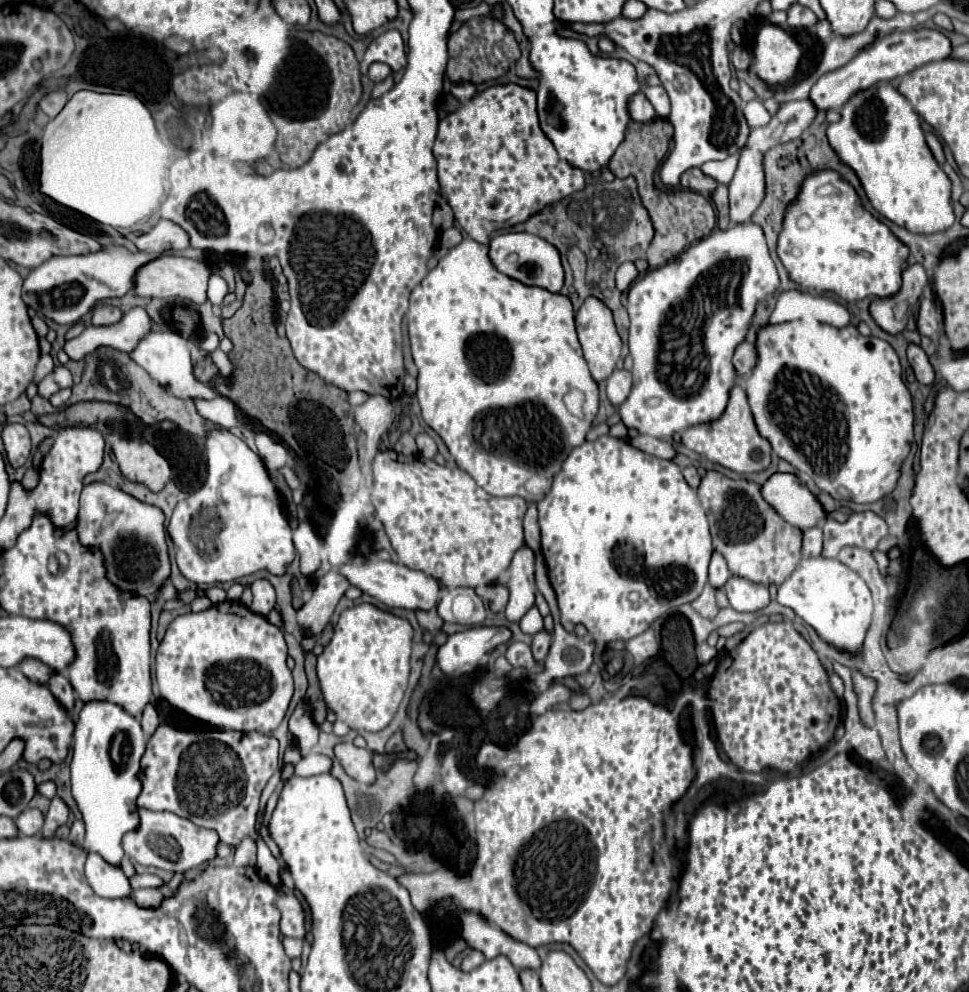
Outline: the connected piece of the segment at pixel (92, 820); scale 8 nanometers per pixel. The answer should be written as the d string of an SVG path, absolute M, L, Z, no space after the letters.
M87 702L75 724L69 768L71 794L87 828L83 848L99 854L111 866L121 866L121 840L139 824L137 796L141 794L139 772L145 744L141 722L111 702Z

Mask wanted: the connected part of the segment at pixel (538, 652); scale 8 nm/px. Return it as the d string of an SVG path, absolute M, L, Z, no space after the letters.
M543 630L539 634L533 636L533 642L531 642L531 648L533 648L533 658L535 662L543 662L547 652L549 652L549 646L551 646L551 636Z

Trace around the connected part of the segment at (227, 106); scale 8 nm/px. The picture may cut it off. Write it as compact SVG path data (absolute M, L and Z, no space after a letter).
M239 92L239 94L227 96L225 100L221 100L211 108L211 116L213 116L213 124L211 124L209 140L213 144L213 150L223 158L249 164L249 162L263 160L273 150L277 130L267 110L261 106L261 102L251 98L249 94Z

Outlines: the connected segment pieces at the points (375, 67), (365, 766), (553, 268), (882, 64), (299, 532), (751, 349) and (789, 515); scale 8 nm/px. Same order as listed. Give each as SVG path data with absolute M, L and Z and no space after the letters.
M373 62L369 66L369 78L373 82L383 82L387 76L391 74L391 68L387 64L381 64L381 62Z
M339 744L335 748L335 756L341 760L345 772L361 784L373 784L375 766L373 758L365 748L357 748L353 744Z
M507 232L491 238L489 242L489 260L491 264L505 276L525 284L525 286L537 286L549 292L559 292L563 288L563 266L561 256L553 244L547 240L541 240L539 236L527 234L527 232Z
M921 28L921 30L909 30L909 32L895 32L889 34L881 40L877 40L871 48L861 50L849 64L823 74L815 86L811 88L809 98L815 102L815 106L819 110L839 110L851 96L855 96L857 92L871 88L877 82L889 82L895 76L905 76L907 72L933 62L933 60L945 60L951 54L951 42L945 34L937 32L937 30L929 30L929 28Z
M297 526L295 532L293 532L293 542L295 542L295 548L301 556L301 572L305 576L311 576L317 568L319 568L319 536L313 528L307 528L307 526Z
M743 342L739 344L735 356L733 356L733 366L735 370L739 372L739 376L749 376L749 372L755 368L755 362L757 362L757 350L755 350L755 344L749 344L749 342Z
M773 474L763 484L761 494L789 524L799 530L819 526L827 518L811 490L793 474Z

